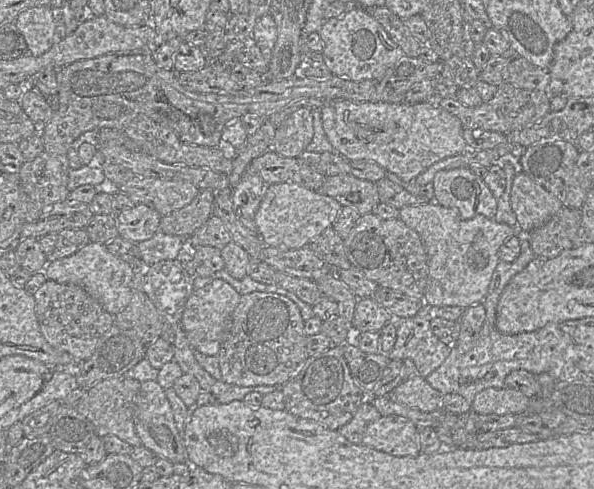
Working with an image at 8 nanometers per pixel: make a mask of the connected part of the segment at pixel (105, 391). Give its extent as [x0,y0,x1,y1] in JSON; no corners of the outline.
[76,375,142,448]

